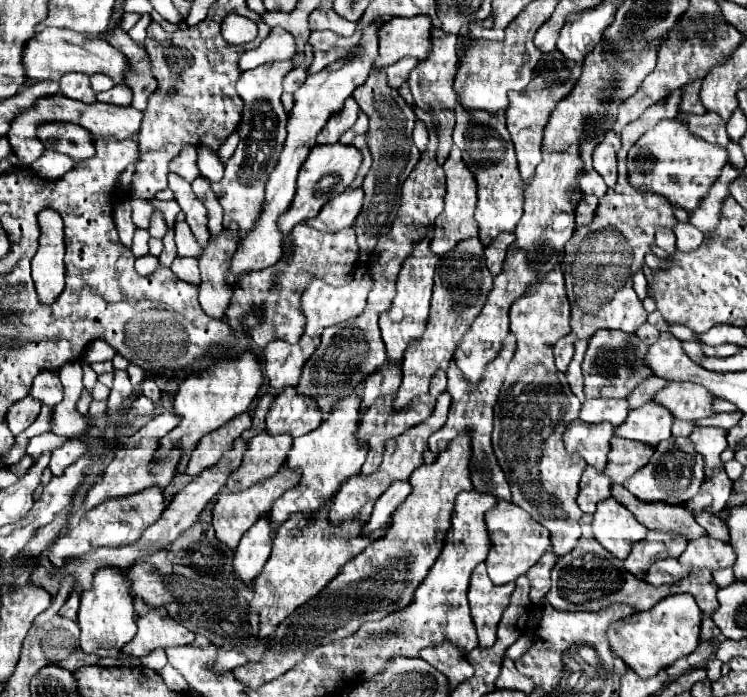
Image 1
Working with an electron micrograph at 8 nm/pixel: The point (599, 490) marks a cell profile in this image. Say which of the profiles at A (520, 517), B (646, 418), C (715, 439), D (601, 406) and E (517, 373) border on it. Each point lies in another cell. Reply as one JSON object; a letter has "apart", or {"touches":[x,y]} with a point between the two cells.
{"A":"apart","B":"apart","C":"apart","D":"apart","E":{"touches":[578,491]}}

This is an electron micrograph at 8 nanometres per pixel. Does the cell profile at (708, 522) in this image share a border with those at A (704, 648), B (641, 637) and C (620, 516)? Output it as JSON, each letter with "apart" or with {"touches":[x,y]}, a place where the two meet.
{"A":"apart","B":"apart","C":"apart"}

